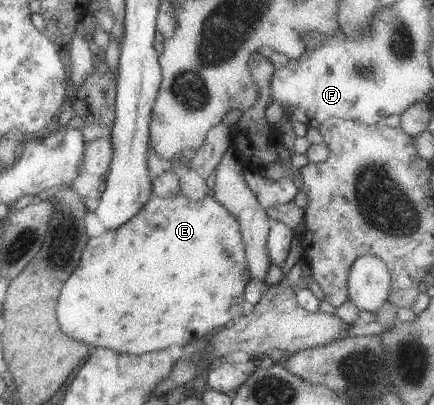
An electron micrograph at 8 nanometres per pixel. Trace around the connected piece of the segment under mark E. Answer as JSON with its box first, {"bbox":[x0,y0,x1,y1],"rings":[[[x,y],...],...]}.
{"bbox":[56,193,250,355],"rings":[[[183,193],[175,194],[169,198],[159,198],[151,195],[149,200],[141,207],[141,210],[132,216],[126,223],[121,224],[113,230],[106,230],[97,237],[88,238],[87,244],[81,253],[81,258],[69,278],[62,284],[58,294],[56,308],[57,324],[65,336],[69,336],[75,342],[82,342],[89,348],[103,347],[113,352],[142,355],[165,350],[168,346],[185,346],[193,340],[199,340],[201,336],[211,332],[213,328],[219,329],[227,324],[231,324],[241,314],[241,305],[243,304],[243,288],[249,282],[250,272],[247,266],[247,260],[244,252],[243,239],[235,217],[230,215],[225,208],[214,197],[205,195],[203,200],[193,202]]]}

